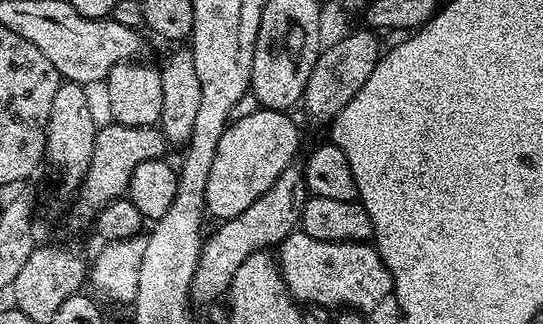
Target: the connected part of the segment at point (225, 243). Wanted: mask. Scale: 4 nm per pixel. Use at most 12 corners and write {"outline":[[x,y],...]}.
{"outline":[[298,165],[220,221],[191,281],[199,306],[230,291],[249,256],[295,233],[309,191]]}

